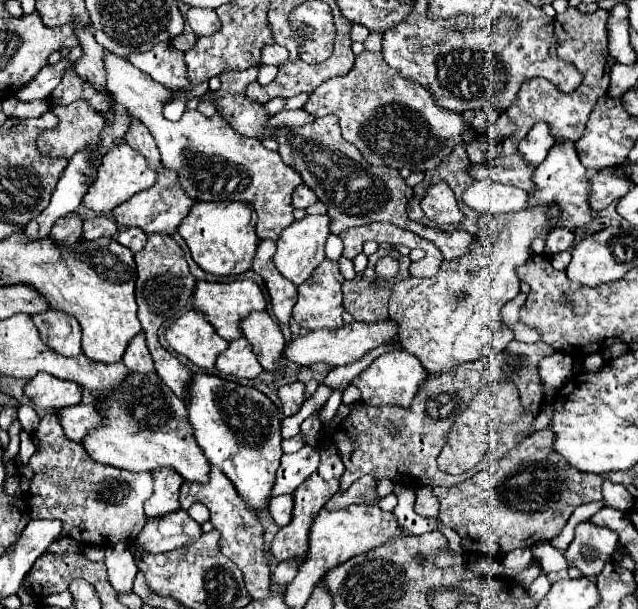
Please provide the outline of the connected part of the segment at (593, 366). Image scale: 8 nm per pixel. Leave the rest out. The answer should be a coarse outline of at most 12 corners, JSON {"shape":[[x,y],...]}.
{"shape":[[600,354],[584,358],[584,372],[598,372],[604,366]]}

